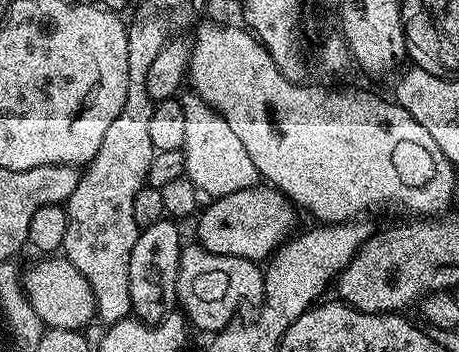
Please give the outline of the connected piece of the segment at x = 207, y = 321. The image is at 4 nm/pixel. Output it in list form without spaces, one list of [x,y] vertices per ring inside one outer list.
[[[198,243],[185,244],[180,251],[178,279],[176,280],[176,300],[185,318],[207,335],[215,335],[237,320],[236,312],[243,305],[259,306],[264,299],[264,269],[257,262],[230,255],[214,255]]]

